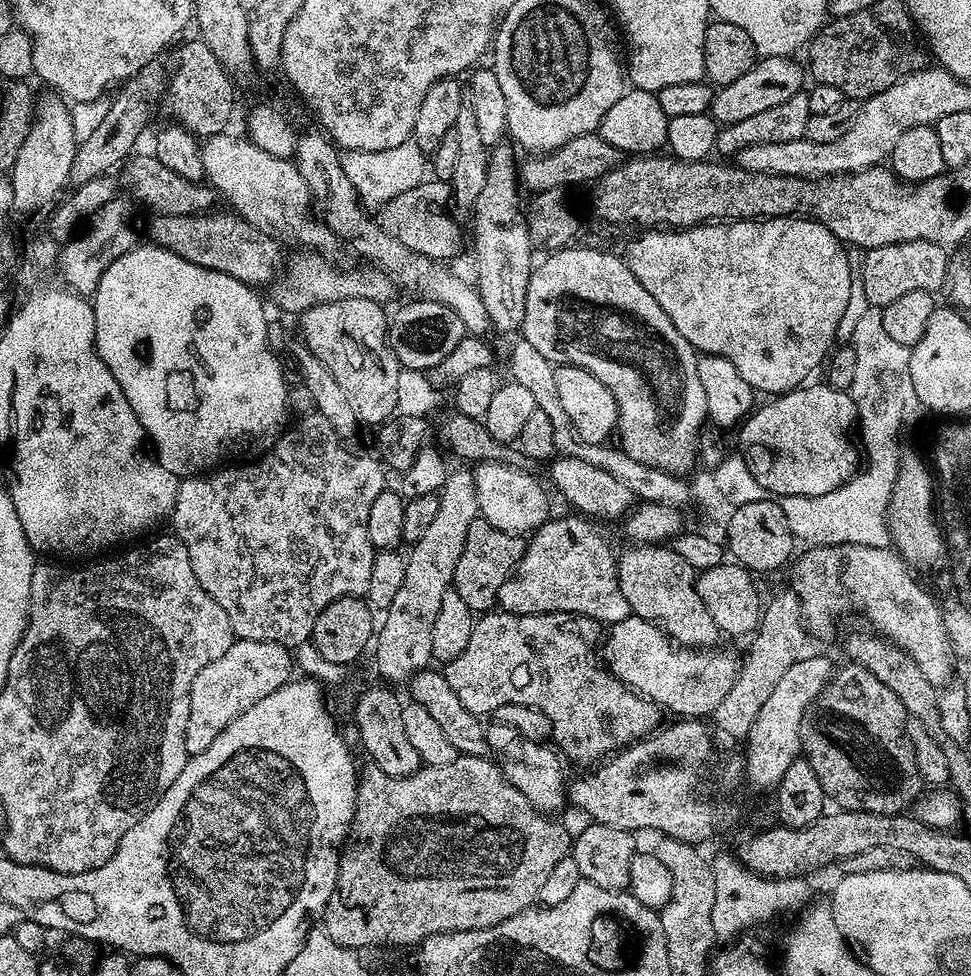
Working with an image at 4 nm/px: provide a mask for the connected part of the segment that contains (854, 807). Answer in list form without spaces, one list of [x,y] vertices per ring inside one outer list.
[[[851,662],[845,663],[845,665],[845,668],[837,667],[833,671],[832,681],[820,691],[818,698],[813,700],[808,708],[808,713],[804,716],[804,725],[800,728],[800,746],[803,759],[810,762],[814,774],[818,774],[818,782],[822,786],[825,797],[831,803],[833,800],[836,803],[833,805],[837,809],[846,812],[873,812],[874,814],[888,814],[890,816],[907,813],[920,799],[922,789],[925,787],[923,778],[918,774],[918,762],[914,762],[914,750],[908,737],[908,721],[910,719],[908,711],[902,706],[902,702],[898,702],[898,694],[894,694],[894,690],[890,690],[890,686],[886,686],[878,678],[874,678],[874,674],[870,674],[870,670]]]

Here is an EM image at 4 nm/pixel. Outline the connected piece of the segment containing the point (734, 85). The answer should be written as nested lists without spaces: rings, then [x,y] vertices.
[[[765,56],[757,59],[756,64],[750,70],[746,70],[746,74],[742,74],[742,78],[715,89],[710,109],[712,119],[720,126],[737,124],[742,122],[742,118],[750,118],[750,114],[762,114],[762,110],[771,110],[774,106],[788,101],[789,98],[794,98],[794,94],[798,94],[805,87],[804,76],[806,80],[805,69],[801,65],[800,69],[796,62],[795,59],[787,56]]]

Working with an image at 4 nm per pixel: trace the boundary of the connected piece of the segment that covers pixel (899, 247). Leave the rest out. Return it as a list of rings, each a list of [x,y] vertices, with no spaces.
[[[915,240],[914,242],[898,242],[877,248],[869,248],[863,253],[864,269],[859,269],[858,284],[864,287],[864,296],[869,305],[884,309],[894,298],[902,298],[902,294],[910,294],[910,290],[939,293],[946,278],[949,253],[945,245]]]

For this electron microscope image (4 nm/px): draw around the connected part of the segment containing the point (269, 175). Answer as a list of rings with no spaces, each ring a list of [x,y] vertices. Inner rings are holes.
[[[240,136],[207,137],[200,146],[200,158],[204,167],[204,180],[216,189],[235,215],[241,216],[250,226],[262,230],[262,234],[279,240],[281,245],[296,244],[297,249],[332,254],[338,239],[317,217],[312,206],[312,195],[298,174],[292,160],[274,158],[266,150],[258,150],[252,141]]]

